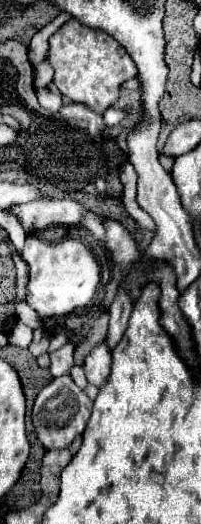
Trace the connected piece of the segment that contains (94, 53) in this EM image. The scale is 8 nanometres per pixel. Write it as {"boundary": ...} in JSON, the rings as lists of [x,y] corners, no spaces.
{"boundary":[[[70,18],[50,36],[48,62],[54,68],[54,84],[58,90],[74,102],[86,104],[96,112],[104,112],[118,100],[120,84],[136,78],[138,68],[132,56],[106,32],[82,26],[76,18]]]}

